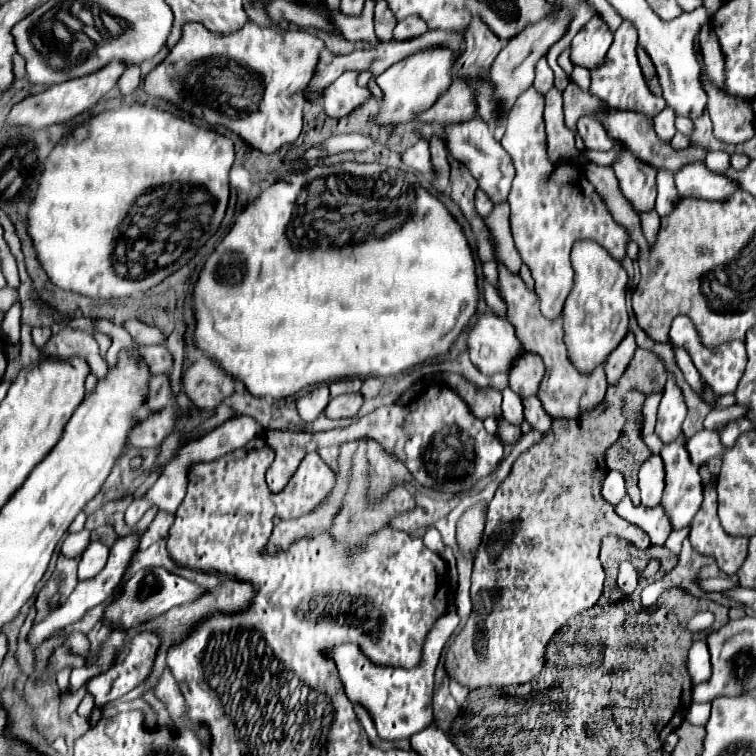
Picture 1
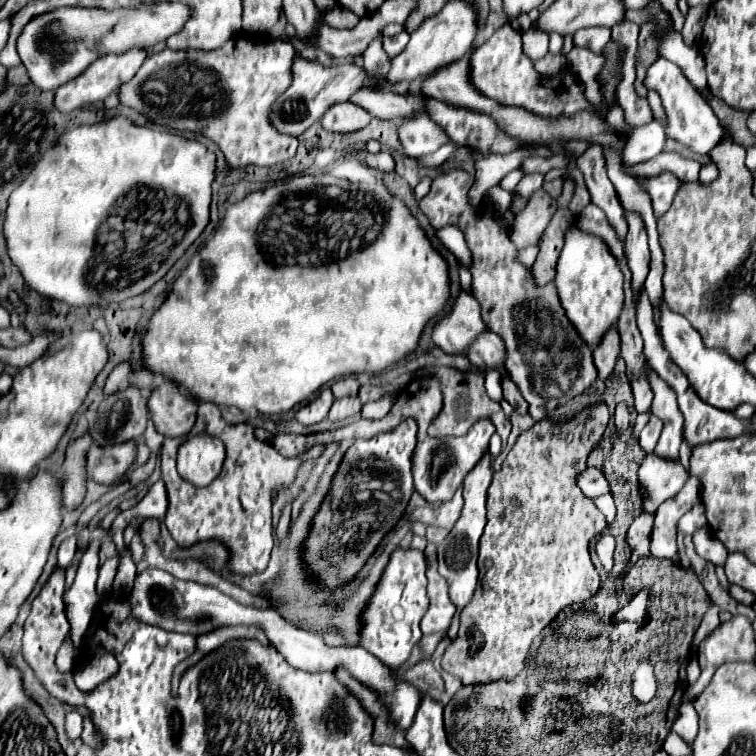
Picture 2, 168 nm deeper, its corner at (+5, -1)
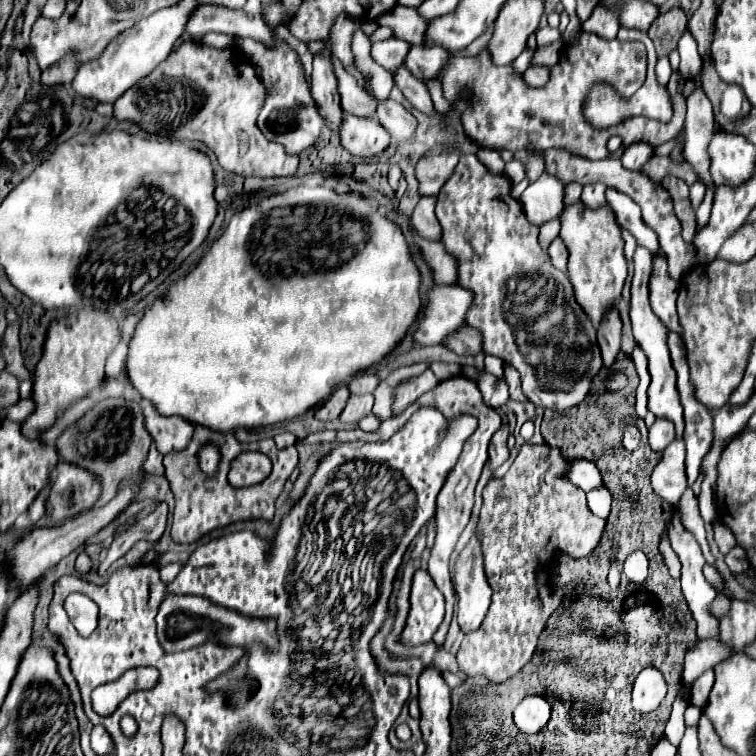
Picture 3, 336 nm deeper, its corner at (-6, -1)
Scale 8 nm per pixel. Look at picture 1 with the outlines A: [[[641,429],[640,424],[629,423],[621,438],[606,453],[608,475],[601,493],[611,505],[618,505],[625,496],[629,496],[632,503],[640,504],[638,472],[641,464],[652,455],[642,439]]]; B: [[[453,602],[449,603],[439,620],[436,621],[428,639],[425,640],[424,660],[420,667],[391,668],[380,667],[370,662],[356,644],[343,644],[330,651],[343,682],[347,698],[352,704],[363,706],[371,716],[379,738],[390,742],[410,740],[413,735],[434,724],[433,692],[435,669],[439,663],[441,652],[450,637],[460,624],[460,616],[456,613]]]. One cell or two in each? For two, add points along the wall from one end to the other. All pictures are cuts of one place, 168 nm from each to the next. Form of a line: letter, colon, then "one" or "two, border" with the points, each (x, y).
A: two, border (608, 470), (616, 469), (620, 473), (624, 480), (627, 495)
B: one

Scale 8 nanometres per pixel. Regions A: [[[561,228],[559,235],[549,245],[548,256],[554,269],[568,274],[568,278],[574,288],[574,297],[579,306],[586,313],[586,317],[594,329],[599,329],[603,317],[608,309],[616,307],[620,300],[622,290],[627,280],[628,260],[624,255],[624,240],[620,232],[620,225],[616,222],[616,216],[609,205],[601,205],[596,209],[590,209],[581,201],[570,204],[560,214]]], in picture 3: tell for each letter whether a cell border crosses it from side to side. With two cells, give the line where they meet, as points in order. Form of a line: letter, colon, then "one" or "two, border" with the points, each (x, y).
A: two, border (557, 235), (566, 245), (568, 252), (566, 272)

